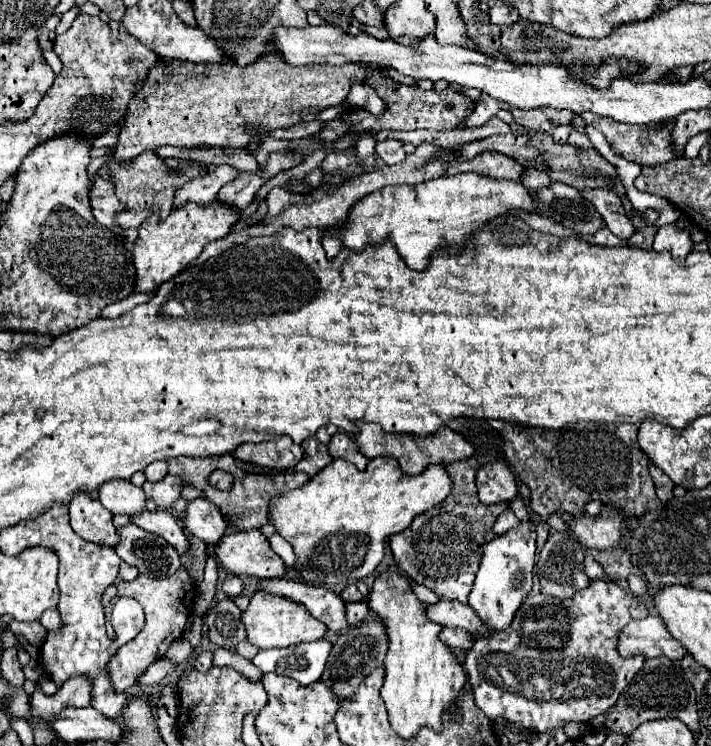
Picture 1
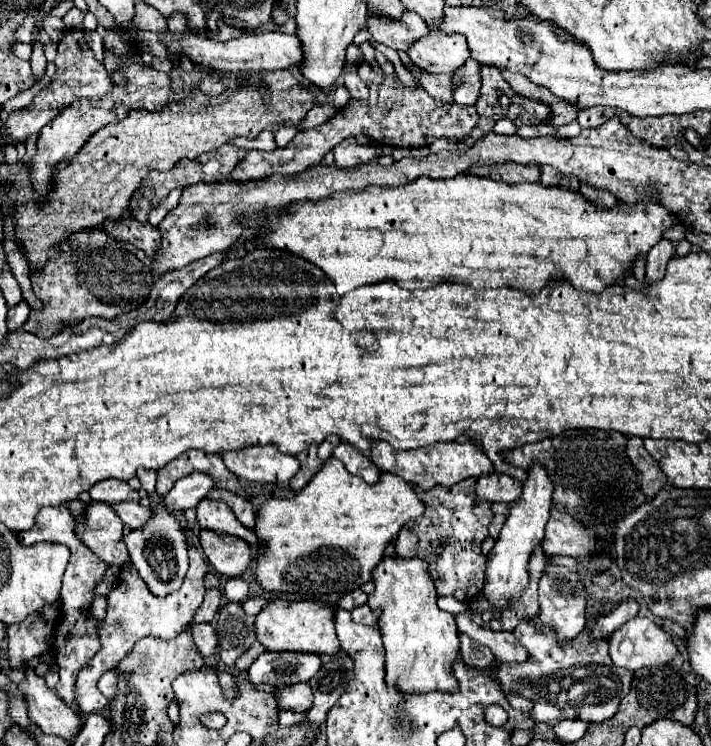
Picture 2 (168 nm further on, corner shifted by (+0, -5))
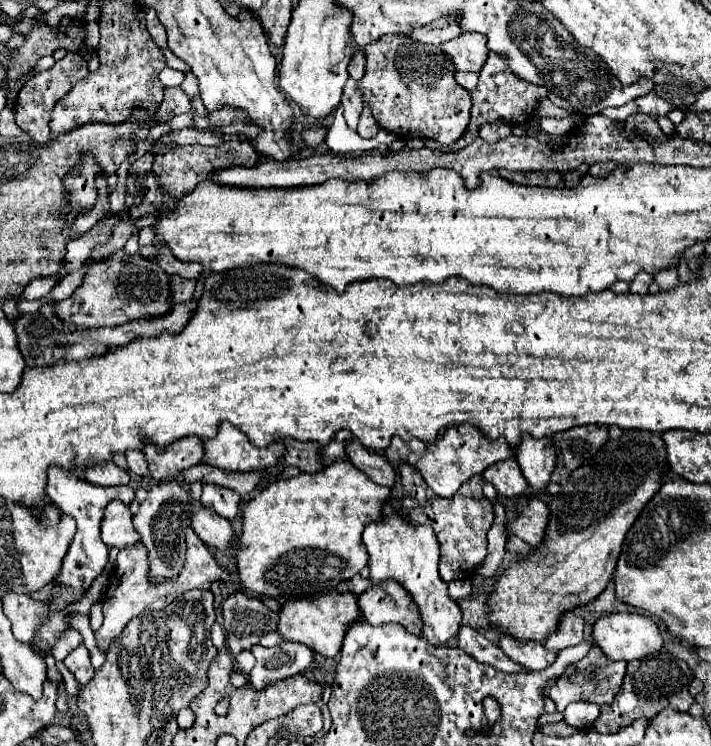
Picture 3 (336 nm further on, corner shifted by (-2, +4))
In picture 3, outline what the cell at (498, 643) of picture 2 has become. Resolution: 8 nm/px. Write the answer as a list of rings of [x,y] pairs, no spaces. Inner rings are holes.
[[[509,634],[501,636],[503,652],[517,664],[525,666],[527,670],[543,670],[555,662],[555,654],[547,652],[541,642],[521,642]]]

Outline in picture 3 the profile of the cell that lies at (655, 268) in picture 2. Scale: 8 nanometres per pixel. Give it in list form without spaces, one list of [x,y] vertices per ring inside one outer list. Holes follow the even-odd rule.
[[[639,272],[639,274],[635,276],[635,282],[631,282],[631,292],[635,292],[635,294],[647,294],[653,278],[655,278],[655,276],[651,276],[649,272]]]

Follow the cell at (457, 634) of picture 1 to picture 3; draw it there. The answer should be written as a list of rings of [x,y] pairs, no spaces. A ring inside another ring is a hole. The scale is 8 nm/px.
[[[461,626],[459,630],[459,646],[477,662],[485,662],[497,670],[503,672],[525,672],[523,666],[515,664],[499,646],[491,644],[483,634],[479,634],[475,628]]]

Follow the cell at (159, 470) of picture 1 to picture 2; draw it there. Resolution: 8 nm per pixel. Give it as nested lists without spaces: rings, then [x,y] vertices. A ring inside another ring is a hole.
[[[137,469],[137,477],[141,481],[141,489],[145,489],[149,495],[155,493],[155,479],[157,479],[157,473],[153,469]]]

